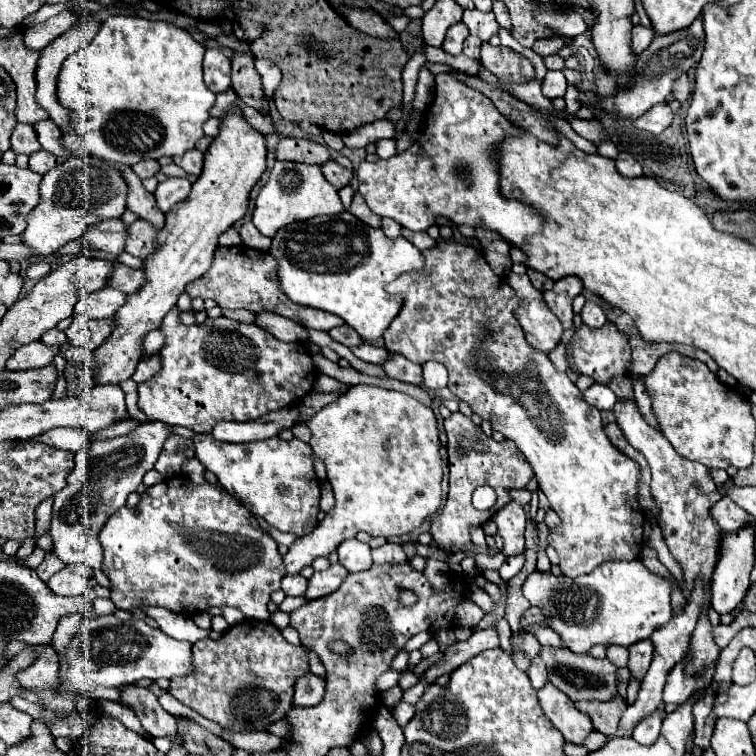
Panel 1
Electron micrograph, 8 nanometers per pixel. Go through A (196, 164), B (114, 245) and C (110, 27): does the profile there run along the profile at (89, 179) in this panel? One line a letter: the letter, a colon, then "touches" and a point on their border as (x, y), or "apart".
A: apart
B: touches (98, 222)
C: touches (98, 157)

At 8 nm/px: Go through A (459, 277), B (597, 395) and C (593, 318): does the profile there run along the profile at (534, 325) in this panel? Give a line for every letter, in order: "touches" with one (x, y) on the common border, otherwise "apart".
A: touches (518, 320)
B: apart
C: apart

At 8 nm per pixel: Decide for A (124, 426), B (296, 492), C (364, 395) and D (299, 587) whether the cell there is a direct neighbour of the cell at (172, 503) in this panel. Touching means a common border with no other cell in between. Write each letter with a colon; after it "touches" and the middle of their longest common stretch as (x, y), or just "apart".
A: apart
B: touches (240, 502)
C: touches (284, 565)
D: touches (282, 580)

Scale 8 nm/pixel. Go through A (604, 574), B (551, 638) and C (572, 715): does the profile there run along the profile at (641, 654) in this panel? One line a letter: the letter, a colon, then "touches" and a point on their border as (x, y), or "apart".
A: touches (638, 641)
B: apart
C: apart

